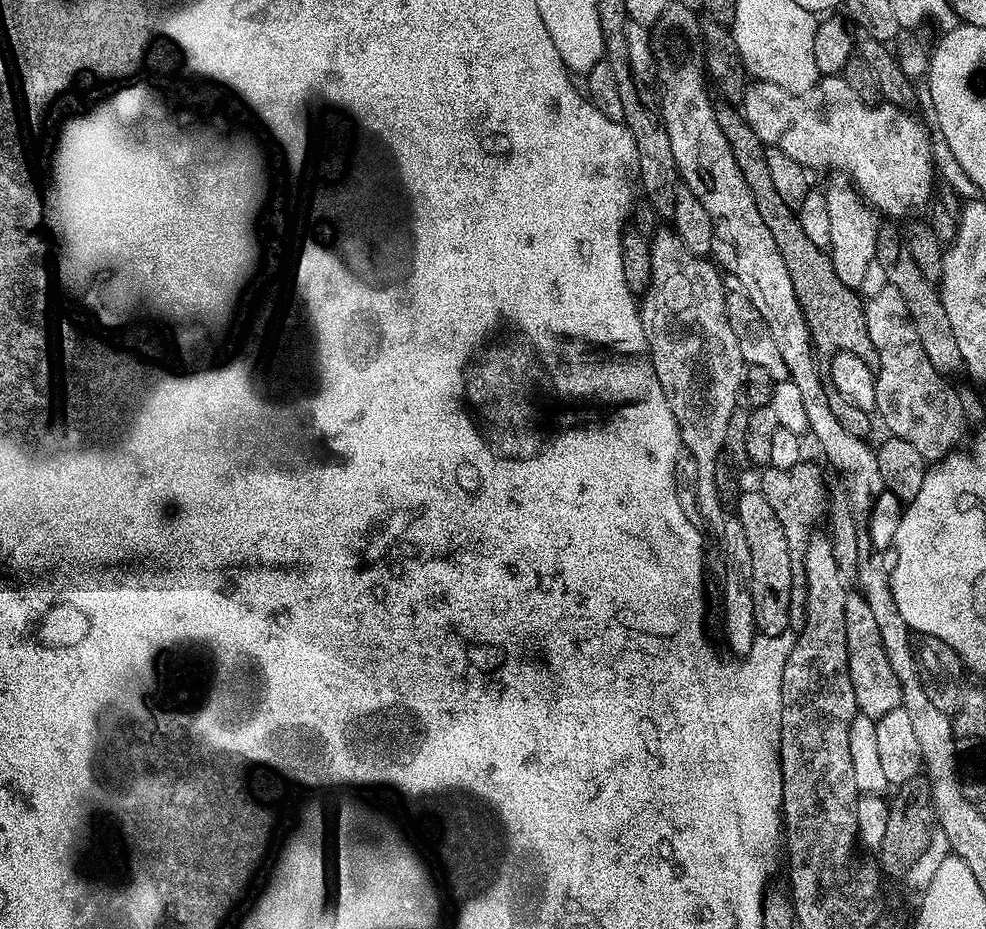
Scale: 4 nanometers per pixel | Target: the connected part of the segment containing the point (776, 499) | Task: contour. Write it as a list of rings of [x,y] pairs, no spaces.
[[[801,462],[793,468],[765,467],[760,476],[758,491],[770,502],[774,514],[778,514],[778,522],[782,522],[782,531],[786,533],[786,542],[790,546],[792,561],[790,570],[793,581],[800,582],[795,585],[794,596],[797,601],[803,602],[808,599],[808,586],[803,583],[806,578],[806,566],[804,565],[804,551],[808,545],[808,539],[814,535],[816,523],[824,512],[824,503],[828,496],[824,493],[824,476],[816,464]]]

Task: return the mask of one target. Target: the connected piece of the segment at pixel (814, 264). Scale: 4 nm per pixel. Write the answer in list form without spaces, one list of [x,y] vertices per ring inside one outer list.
[[[721,103],[716,109],[718,126],[722,126],[722,134],[726,134],[726,142],[730,142],[730,150],[734,153],[734,162],[738,162],[738,170],[742,170],[742,178],[746,178],[746,186],[750,189],[750,198],[754,198],[754,206],[762,222],[770,226],[770,234],[774,234],[774,243],[778,246],[778,254],[782,254],[782,262],[786,262],[786,271],[790,274],[790,282],[794,285],[794,294],[798,294],[798,304],[802,306],[802,314],[808,323],[812,335],[812,347],[821,357],[828,358],[837,352],[854,354],[861,358],[872,369],[880,366],[878,350],[874,342],[870,342],[870,330],[866,326],[864,313],[865,301],[861,293],[848,288],[834,274],[831,255],[825,249],[814,246],[800,225],[800,217],[778,195],[770,170],[766,167],[765,145],[750,130],[743,115],[733,105]]]

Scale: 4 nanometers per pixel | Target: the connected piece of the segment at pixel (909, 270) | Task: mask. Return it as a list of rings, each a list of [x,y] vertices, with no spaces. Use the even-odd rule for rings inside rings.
[[[892,222],[879,225],[876,234],[875,263],[886,270],[888,283],[894,285],[902,293],[906,302],[906,310],[910,310],[910,318],[914,322],[914,330],[918,330],[918,338],[922,342],[922,350],[926,350],[926,358],[930,358],[930,366],[941,372],[946,378],[952,378],[956,371],[964,368],[962,353],[958,351],[958,342],[954,338],[954,330],[950,326],[950,317],[946,314],[946,306],[942,306],[940,289],[933,281],[926,279],[922,270],[918,270],[918,262],[910,258],[910,250],[905,237],[896,233]]]

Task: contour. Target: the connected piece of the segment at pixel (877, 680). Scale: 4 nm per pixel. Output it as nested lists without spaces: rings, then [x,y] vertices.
[[[856,590],[849,591],[846,598],[846,654],[850,670],[850,686],[854,686],[856,710],[859,715],[877,721],[882,714],[888,714],[890,710],[900,707],[902,686],[898,686],[898,678],[890,667],[890,661],[886,658],[886,649],[882,647],[882,638],[878,634],[878,625],[870,610],[870,605],[867,604],[866,598]]]

